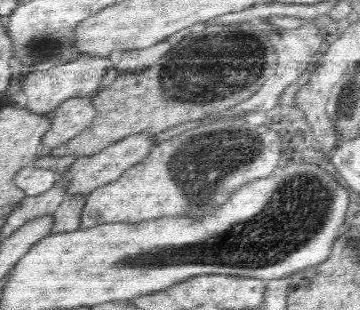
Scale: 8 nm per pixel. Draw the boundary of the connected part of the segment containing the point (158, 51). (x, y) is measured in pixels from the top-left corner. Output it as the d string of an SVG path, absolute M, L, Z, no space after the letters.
M182 29L176 33L166 37L166 40L160 41L157 45L152 45L147 49L134 49L126 50L122 53L122 59L120 63L115 65L119 74L134 74L141 72L144 68L154 65L156 61L166 56L178 42L182 41L182 38L188 35L188 29Z

